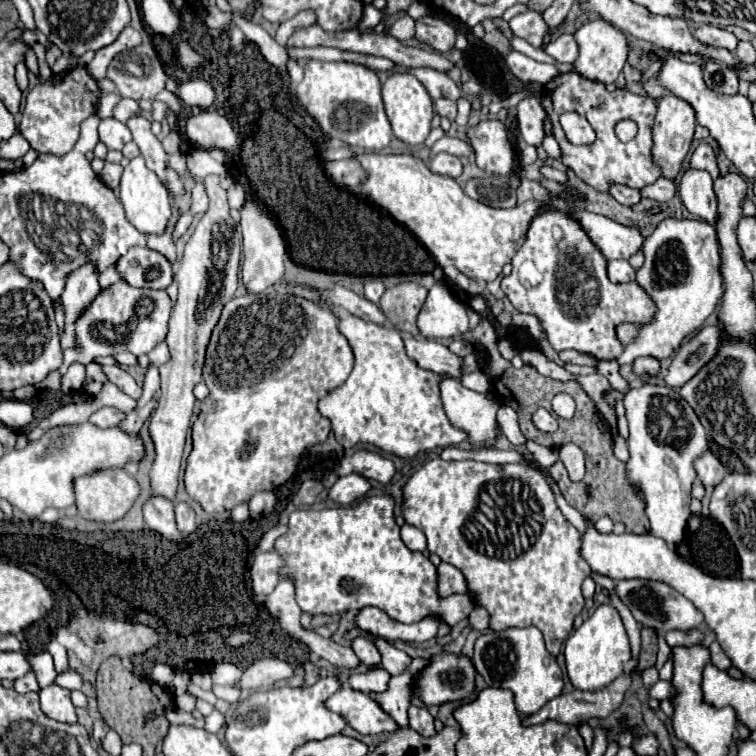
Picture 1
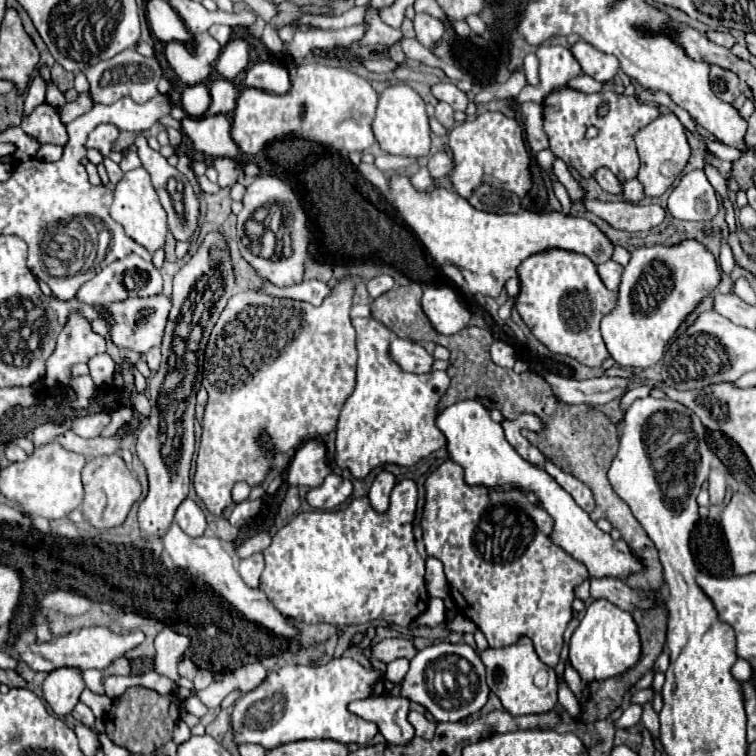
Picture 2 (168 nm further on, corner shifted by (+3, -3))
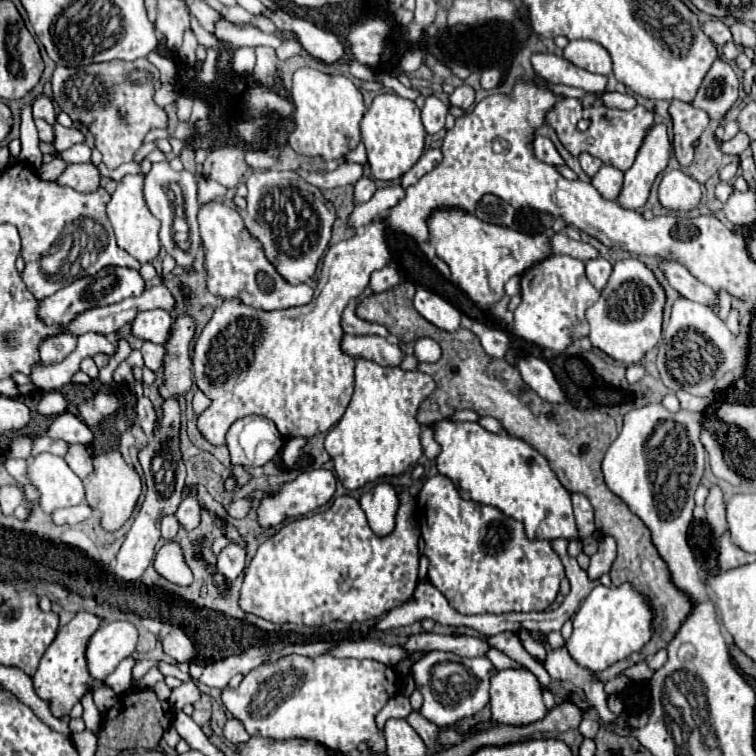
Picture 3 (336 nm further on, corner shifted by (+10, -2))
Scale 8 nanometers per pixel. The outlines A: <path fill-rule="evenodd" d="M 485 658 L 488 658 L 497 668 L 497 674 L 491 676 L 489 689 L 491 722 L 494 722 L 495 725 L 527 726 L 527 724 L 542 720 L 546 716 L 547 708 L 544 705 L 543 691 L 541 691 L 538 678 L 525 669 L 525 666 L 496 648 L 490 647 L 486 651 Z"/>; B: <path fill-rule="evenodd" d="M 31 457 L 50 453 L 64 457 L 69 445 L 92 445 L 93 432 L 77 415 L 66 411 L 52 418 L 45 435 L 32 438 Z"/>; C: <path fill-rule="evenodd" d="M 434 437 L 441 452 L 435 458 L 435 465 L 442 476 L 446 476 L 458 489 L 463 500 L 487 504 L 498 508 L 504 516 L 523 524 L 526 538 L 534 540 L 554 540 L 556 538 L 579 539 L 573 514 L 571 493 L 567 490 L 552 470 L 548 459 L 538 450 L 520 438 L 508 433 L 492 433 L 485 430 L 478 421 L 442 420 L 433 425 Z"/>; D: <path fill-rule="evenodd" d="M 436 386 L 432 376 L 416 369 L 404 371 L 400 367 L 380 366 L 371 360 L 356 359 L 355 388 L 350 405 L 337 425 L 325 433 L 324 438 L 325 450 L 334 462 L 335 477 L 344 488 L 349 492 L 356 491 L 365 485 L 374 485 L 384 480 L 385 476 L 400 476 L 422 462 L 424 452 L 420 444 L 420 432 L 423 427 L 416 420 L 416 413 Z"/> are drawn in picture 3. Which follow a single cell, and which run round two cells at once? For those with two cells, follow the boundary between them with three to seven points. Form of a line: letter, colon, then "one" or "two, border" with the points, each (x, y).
A: two, border (524, 669), (507, 668), (497, 671)
B: two, border (45, 435), (62, 439), (68, 445)
C: one
D: one

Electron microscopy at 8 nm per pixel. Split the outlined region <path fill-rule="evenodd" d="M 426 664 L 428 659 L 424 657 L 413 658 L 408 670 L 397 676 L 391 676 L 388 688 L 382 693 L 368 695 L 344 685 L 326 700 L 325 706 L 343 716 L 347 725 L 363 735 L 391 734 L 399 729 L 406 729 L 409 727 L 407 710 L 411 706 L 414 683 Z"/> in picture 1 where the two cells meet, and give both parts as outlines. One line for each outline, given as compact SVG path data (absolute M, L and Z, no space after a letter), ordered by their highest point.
M424 657L413 658L408 670L397 676L391 676L388 688L384 692L369 694L370 698L376 700L377 704L380 704L382 709L392 716L399 729L409 727L407 710L411 706L414 683L426 664L428 664L428 659Z
M346 685L328 698L325 706L343 716L347 725L363 735L391 734L399 730L392 716L376 700Z

